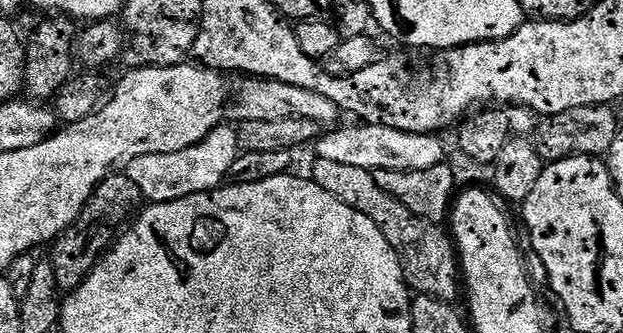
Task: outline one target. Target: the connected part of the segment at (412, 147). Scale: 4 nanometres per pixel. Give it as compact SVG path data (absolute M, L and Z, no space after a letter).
M355 125L330 130L316 140L315 153L317 159L335 161L339 165L355 165L359 169L415 171L429 170L446 162L445 147L436 134L421 134L419 132L400 132L399 129L384 128L383 125Z

